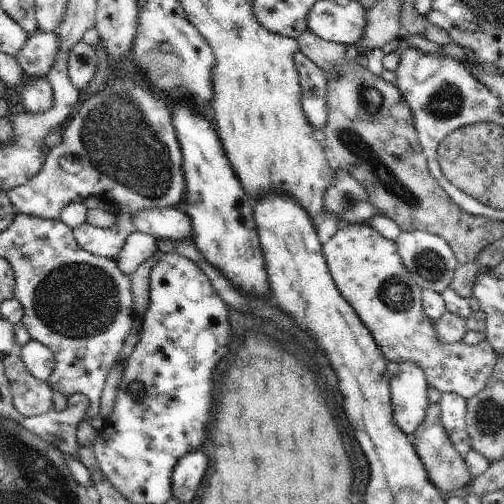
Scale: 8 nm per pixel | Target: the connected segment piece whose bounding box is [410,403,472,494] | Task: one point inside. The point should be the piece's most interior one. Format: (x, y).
(447, 469)

